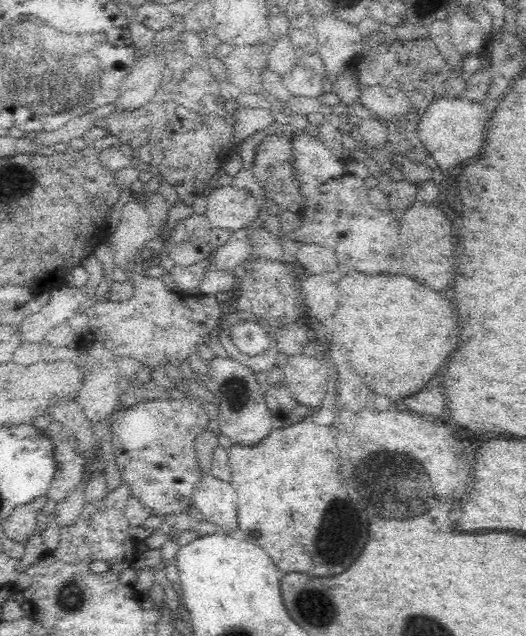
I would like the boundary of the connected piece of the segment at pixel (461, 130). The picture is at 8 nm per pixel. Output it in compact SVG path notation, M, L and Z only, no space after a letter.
M457 95L454 99L449 97L435 99L421 117L418 140L436 160L438 167L442 170L454 168L480 152L480 142L484 144L482 134L489 115L487 108L467 100L464 95Z

